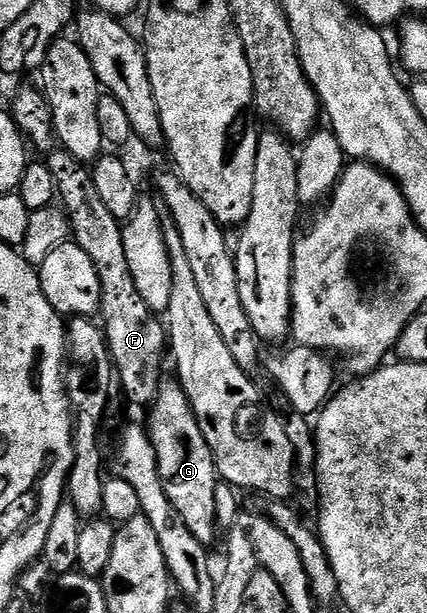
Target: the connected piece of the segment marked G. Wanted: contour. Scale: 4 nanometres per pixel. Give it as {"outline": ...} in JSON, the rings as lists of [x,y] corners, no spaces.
{"outline":[[[177,381],[159,383],[158,396],[149,411],[148,430],[156,449],[158,472],[164,485],[164,493],[168,493],[168,501],[172,501],[176,513],[180,513],[184,520],[184,525],[188,525],[192,537],[196,537],[196,541],[201,543],[213,544],[213,539],[220,534],[216,521],[216,485],[220,480],[212,449],[208,449],[204,433],[200,433],[200,425],[192,413],[184,389]]]}

